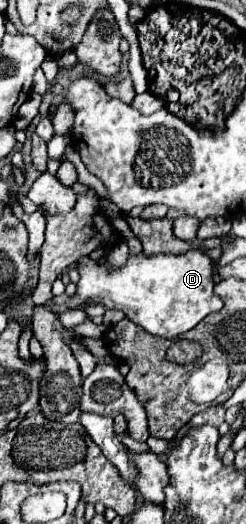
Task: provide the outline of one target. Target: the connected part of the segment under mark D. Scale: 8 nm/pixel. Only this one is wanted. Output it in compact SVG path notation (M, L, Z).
M190 249L180 255L136 255L130 257L122 269L112 273L106 265L98 265L84 257L78 263L78 271L78 291L68 307L104 303L108 309L124 311L130 321L162 339L174 339L194 329L206 315L222 307L222 301L214 295L212 259L204 249Z

